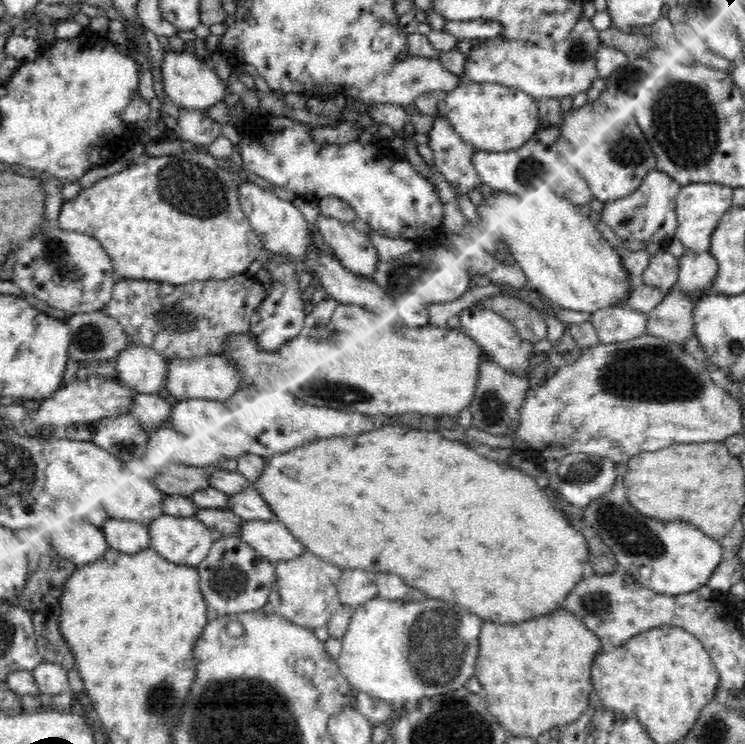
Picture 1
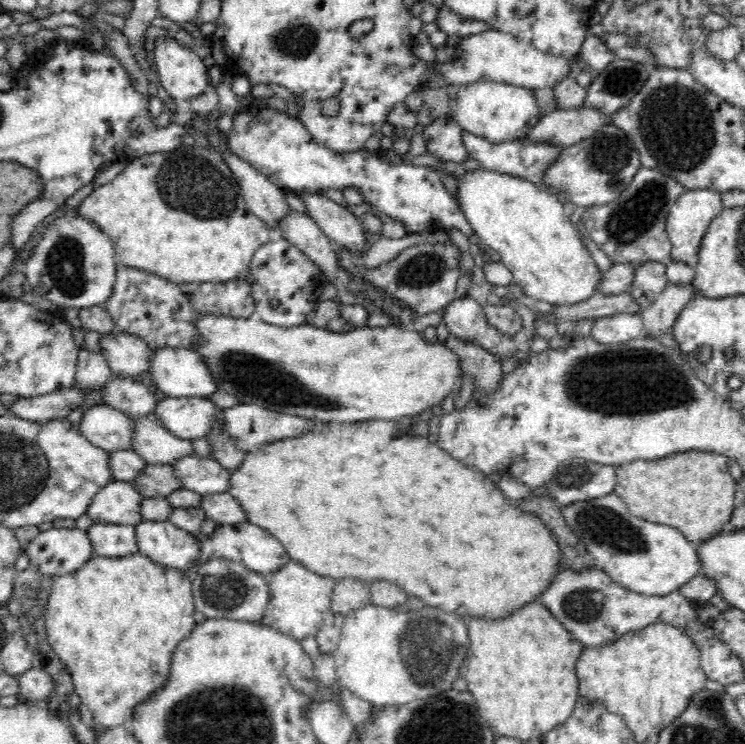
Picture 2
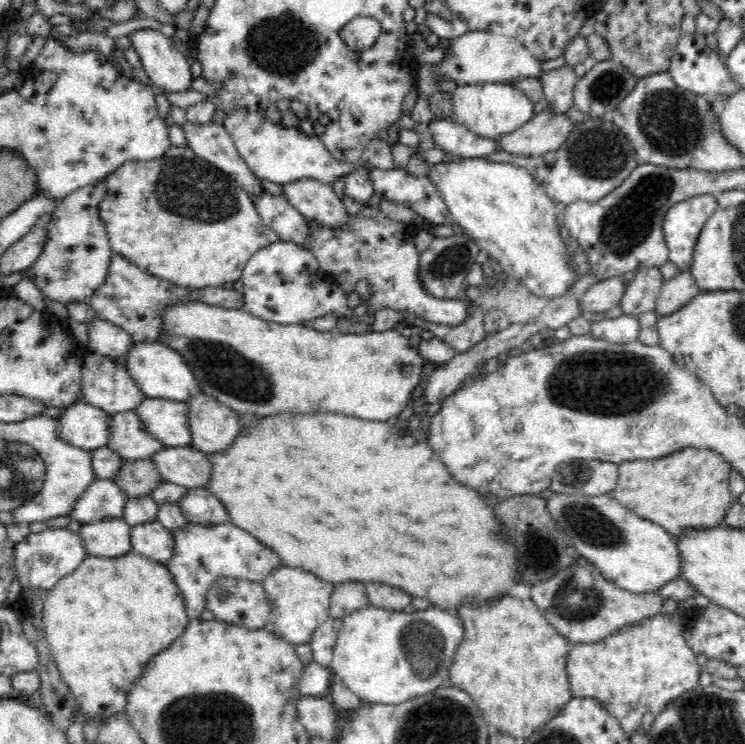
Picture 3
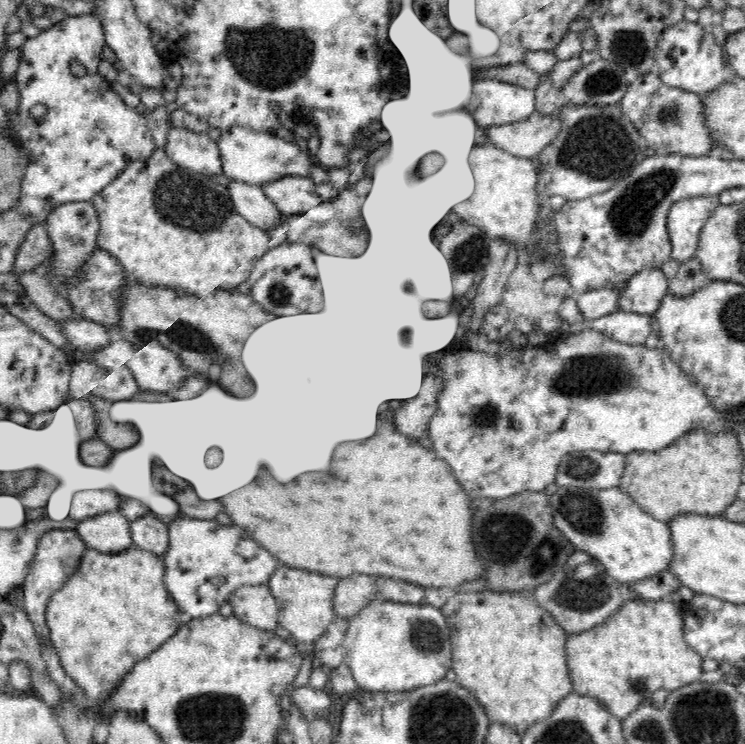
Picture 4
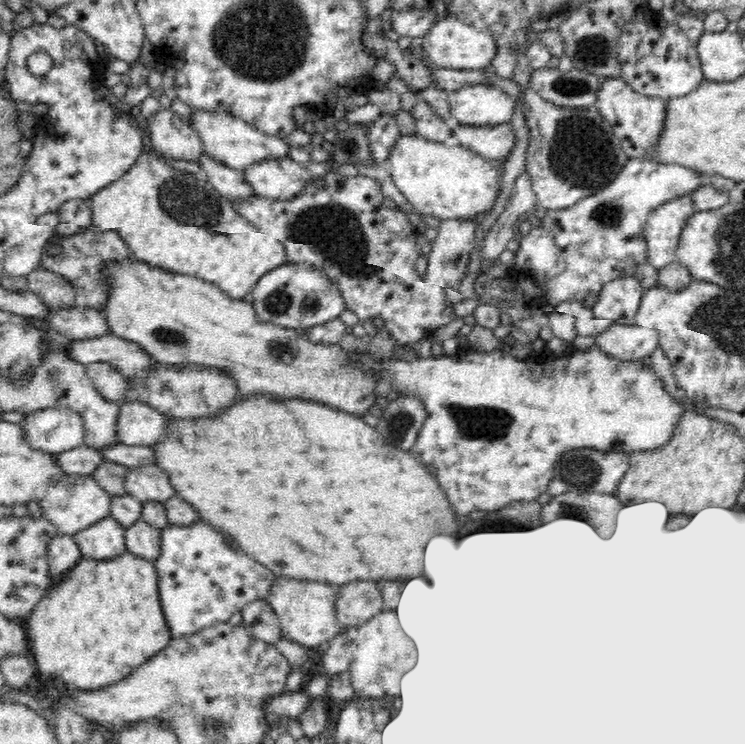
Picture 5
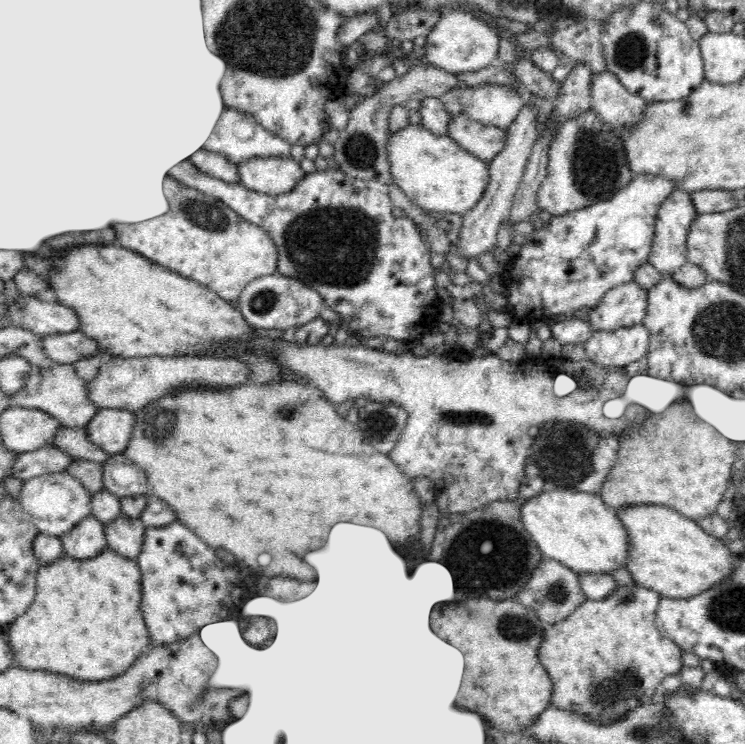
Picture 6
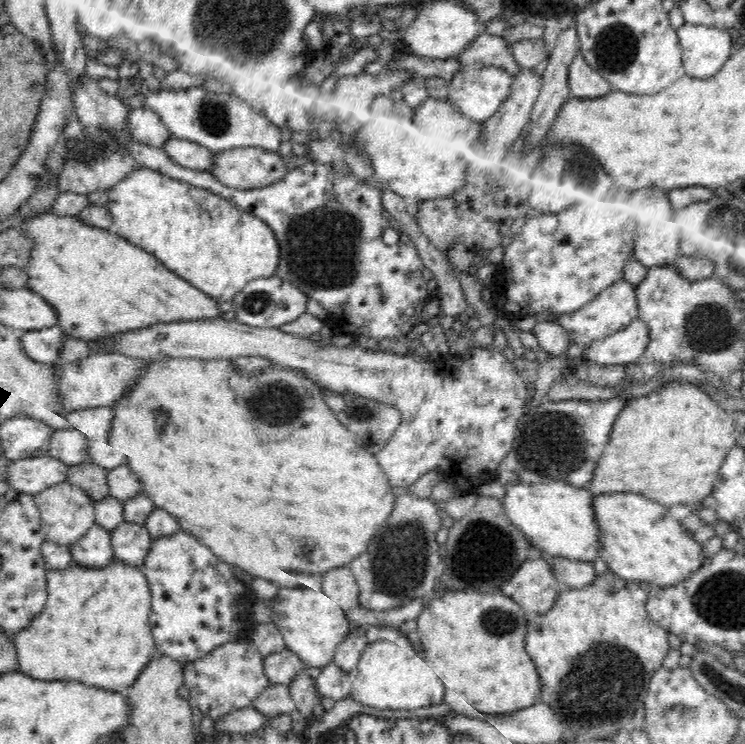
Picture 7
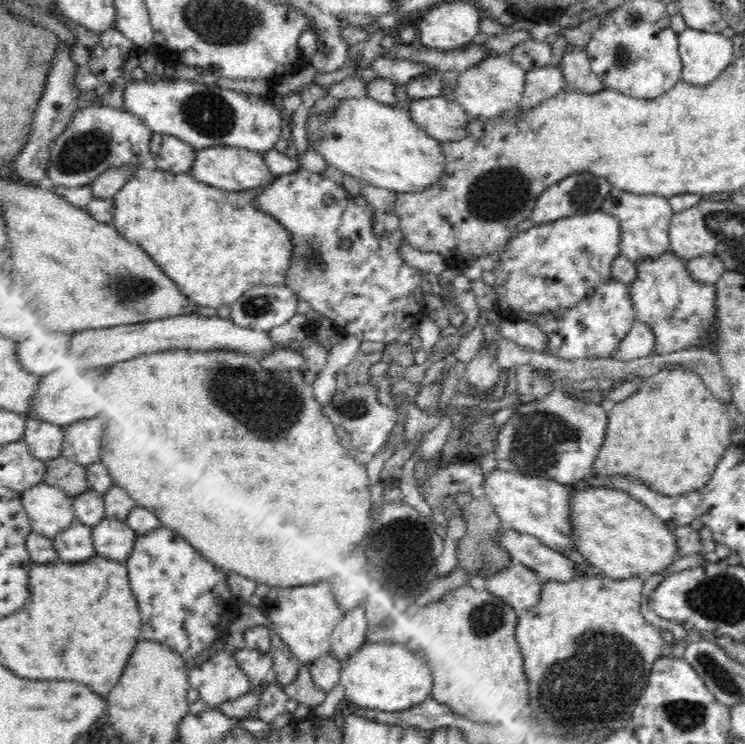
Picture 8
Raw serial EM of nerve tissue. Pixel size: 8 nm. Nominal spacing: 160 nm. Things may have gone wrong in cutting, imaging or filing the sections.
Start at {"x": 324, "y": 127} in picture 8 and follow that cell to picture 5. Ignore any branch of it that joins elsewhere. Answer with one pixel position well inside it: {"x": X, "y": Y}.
{"x": 444, "y": 180}

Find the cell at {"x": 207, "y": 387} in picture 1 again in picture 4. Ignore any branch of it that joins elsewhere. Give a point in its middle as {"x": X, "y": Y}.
{"x": 157, "y": 370}

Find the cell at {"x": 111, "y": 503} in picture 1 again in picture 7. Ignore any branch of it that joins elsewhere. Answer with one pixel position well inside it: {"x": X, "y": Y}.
{"x": 67, "y": 514}

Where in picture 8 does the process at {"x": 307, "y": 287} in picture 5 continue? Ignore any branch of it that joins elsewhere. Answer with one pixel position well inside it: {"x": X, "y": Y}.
{"x": 266, "y": 307}

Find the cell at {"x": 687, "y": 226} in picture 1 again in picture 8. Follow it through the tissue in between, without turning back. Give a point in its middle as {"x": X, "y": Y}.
{"x": 645, "y": 220}

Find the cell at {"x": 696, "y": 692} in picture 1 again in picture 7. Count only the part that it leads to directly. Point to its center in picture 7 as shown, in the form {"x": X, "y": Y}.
{"x": 596, "y": 651}

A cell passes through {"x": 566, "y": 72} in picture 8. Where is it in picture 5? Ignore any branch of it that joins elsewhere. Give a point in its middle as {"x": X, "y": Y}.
{"x": 639, "y": 121}

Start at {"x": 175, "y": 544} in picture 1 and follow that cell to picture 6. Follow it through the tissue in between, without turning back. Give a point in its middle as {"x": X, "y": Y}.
{"x": 125, "y": 535}

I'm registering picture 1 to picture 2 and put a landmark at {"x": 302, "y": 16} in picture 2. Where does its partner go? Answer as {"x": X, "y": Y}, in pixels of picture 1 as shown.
{"x": 296, "y": 21}

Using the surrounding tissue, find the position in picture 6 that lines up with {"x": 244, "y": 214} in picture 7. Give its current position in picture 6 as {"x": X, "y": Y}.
{"x": 249, "y": 219}

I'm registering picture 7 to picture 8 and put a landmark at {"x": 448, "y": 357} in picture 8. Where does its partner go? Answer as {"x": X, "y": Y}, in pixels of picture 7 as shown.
{"x": 449, "y": 357}

